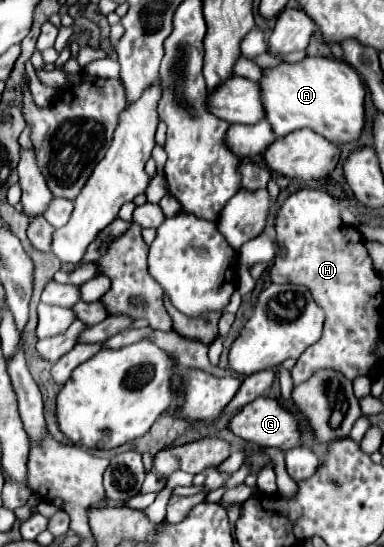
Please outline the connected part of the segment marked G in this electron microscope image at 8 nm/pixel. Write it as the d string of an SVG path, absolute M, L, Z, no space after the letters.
M256 398L254 402L246 404L232 420L230 420L230 430L248 440L248 442L254 442L258 446L264 446L264 448L280 448L280 450L290 450L290 448L296 448L300 444L300 420L294 412L286 410L278 400L272 400L272 398Z

